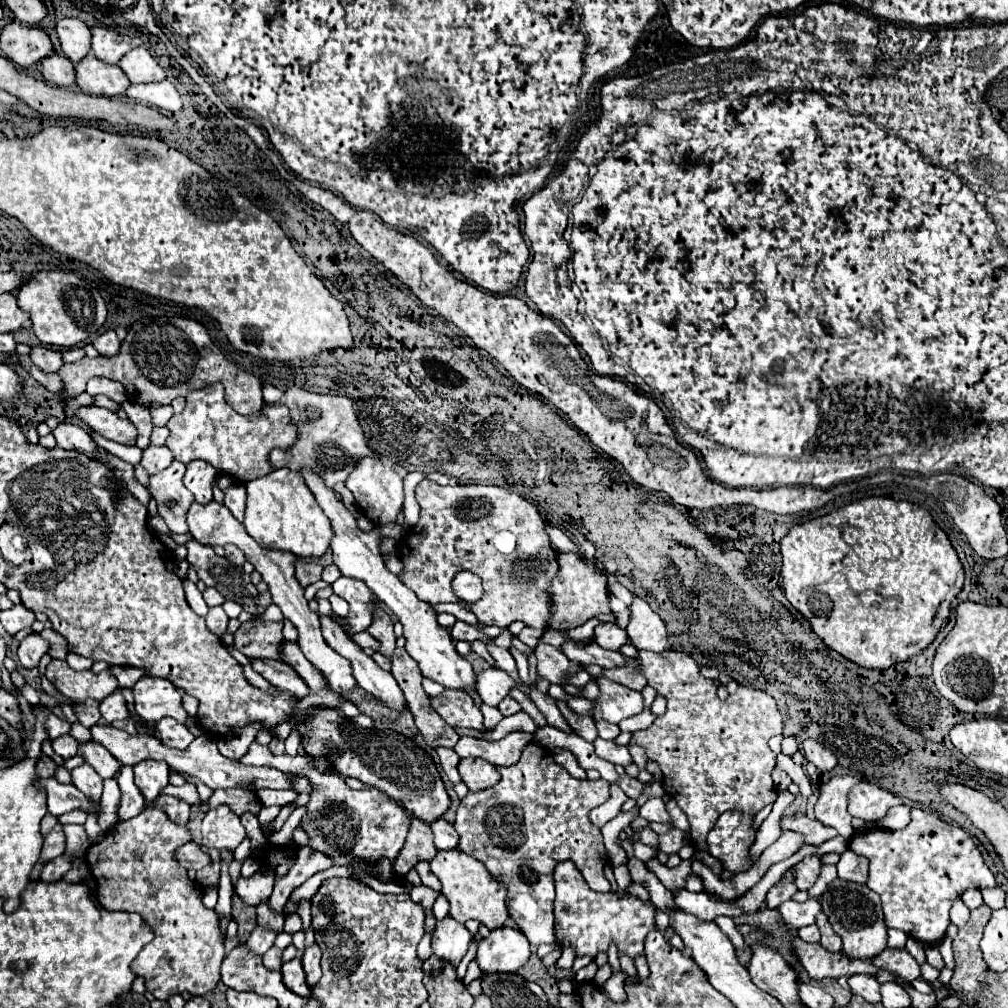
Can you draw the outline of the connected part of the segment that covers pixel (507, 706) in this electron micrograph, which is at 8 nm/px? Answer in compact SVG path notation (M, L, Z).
M505 697L505 699L499 703L499 711L501 711L503 715L513 715L513 713L523 711L523 707L521 707L513 697Z

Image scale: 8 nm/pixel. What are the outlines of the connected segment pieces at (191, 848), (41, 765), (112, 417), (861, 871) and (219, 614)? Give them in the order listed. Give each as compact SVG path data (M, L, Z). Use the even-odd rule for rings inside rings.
M191 841L191 843L185 843L177 851L177 861L185 869L201 869L201 867L211 863L211 857L209 857L209 853L203 853L201 847Z
M43 755L41 757L41 761L37 763L37 773L39 773L39 777L43 777L43 779L47 779L47 777L53 777L55 775L55 771L57 771L57 765L55 765L55 761L53 759L49 759L47 755Z
M81 407L77 409L79 421L101 433L103 437L117 441L121 445L135 445L137 443L137 429L129 419L119 419L115 411L103 407Z
M845 851L841 855L841 861L837 863L837 869L839 869L839 879L855 881L855 883L867 883L869 861L863 855L857 855L853 851Z
M211 607L209 613L205 615L205 621L207 621L207 627L211 633L215 633L217 637L221 637L227 629L227 621L229 617L225 615L225 611L221 607Z

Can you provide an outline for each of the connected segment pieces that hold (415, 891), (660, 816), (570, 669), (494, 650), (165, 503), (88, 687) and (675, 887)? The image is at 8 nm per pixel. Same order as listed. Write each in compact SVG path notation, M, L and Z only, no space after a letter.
M415 885L415 887L411 887L409 889L409 895L411 895L411 899L415 901L415 903L419 903L421 907L433 907L433 903L435 903L435 899L437 899L437 893L433 891L433 889L427 889L427 887L423 887L423 885Z
M653 797L649 799L641 811L639 811L641 817L645 817L647 821L657 821L657 823L665 823L665 825L673 825L669 813L667 813L667 807L665 807L665 801L659 799L659 797Z
M545 643L535 647L535 657L537 657L539 675L551 684L561 685L569 675L575 675L577 671L581 671L581 667L577 663L569 661L557 647L551 647Z
M491 641L491 643L487 643L487 651L489 651L489 655L495 659L495 667L497 667L497 669L503 669L503 671L507 671L507 673L509 673L513 679L517 679L517 681L521 683L521 679L519 679L519 675L517 675L515 659L511 657L509 649L497 647L497 645Z
M173 461L169 469L155 473L149 479L149 491L157 503L159 515L165 519L171 533L189 533L185 515L195 499L185 489L183 475L185 475L185 465Z
M51 659L51 663L47 665L45 677L57 687L57 691L61 691L65 697L73 701L83 701L89 697L101 701L113 691L117 691L119 687L115 675L111 675L109 671L79 673L79 671L73 671L67 665L67 661L59 661L59 659Z
M653 859L653 861L649 863L649 869L661 879L661 883L663 883L669 891L683 891L683 889L685 889L685 881L687 881L687 877L689 877L689 873L691 873L691 861L683 861L679 873L675 873L675 871L671 871L671 869L667 869L667 867L663 867L657 859Z

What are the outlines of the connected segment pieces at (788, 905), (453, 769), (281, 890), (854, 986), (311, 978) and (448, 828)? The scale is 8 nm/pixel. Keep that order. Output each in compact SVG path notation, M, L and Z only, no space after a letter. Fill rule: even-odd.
M789 899L779 905L781 919L789 929L795 929L795 931L803 925L813 925L819 911L821 911L821 905L817 899L807 899L805 903L797 903Z
M439 747L437 753L439 753L439 757L441 757L441 765L443 765L443 771L447 773L447 777L449 777L455 785L461 783L461 777L459 777L459 773L457 773L457 765L459 765L461 757L459 757L453 749L449 749L449 747Z
M301 845L297 849L297 861L295 865L279 879L275 879L275 889L271 893L271 909L283 913L283 907L285 901L289 899L289 895L299 887L303 885L311 875L323 871L323 869L329 869L331 867L331 859L325 857L323 853L317 853L313 849L309 849L307 845Z
M851 975L849 987L853 995L863 995L867 1001L881 1001L879 981L871 975Z
M313 943L305 949L301 963L303 963L303 969L307 973L307 985L313 987L321 977L321 949L317 943Z
M437 819L437 821L431 823L431 829L433 829L433 835L435 835L435 847L439 851L457 849L459 835L457 835L457 831L451 823L447 823L445 819Z

